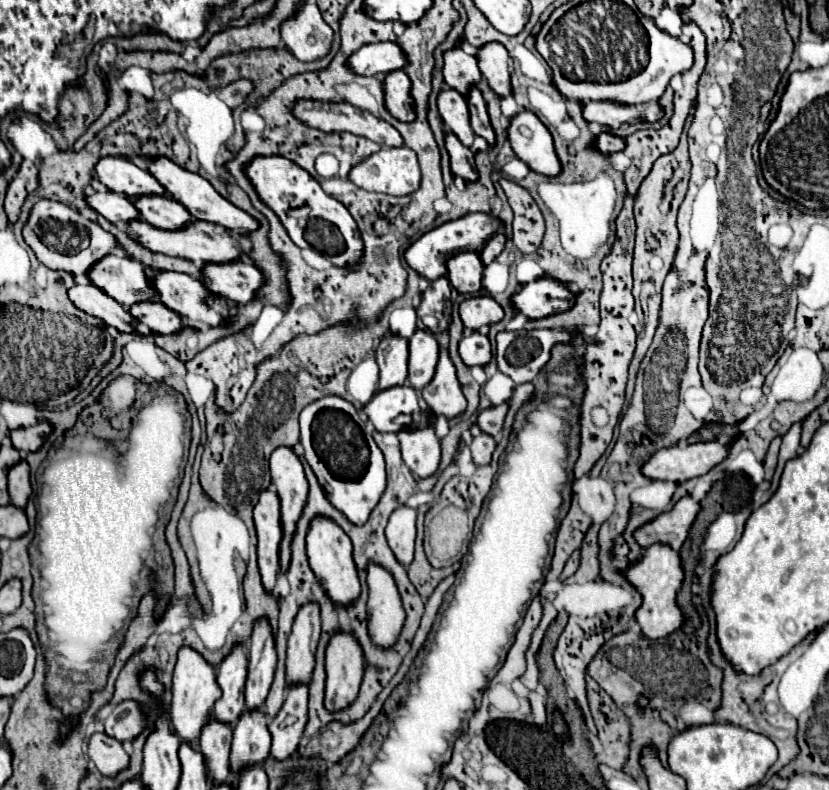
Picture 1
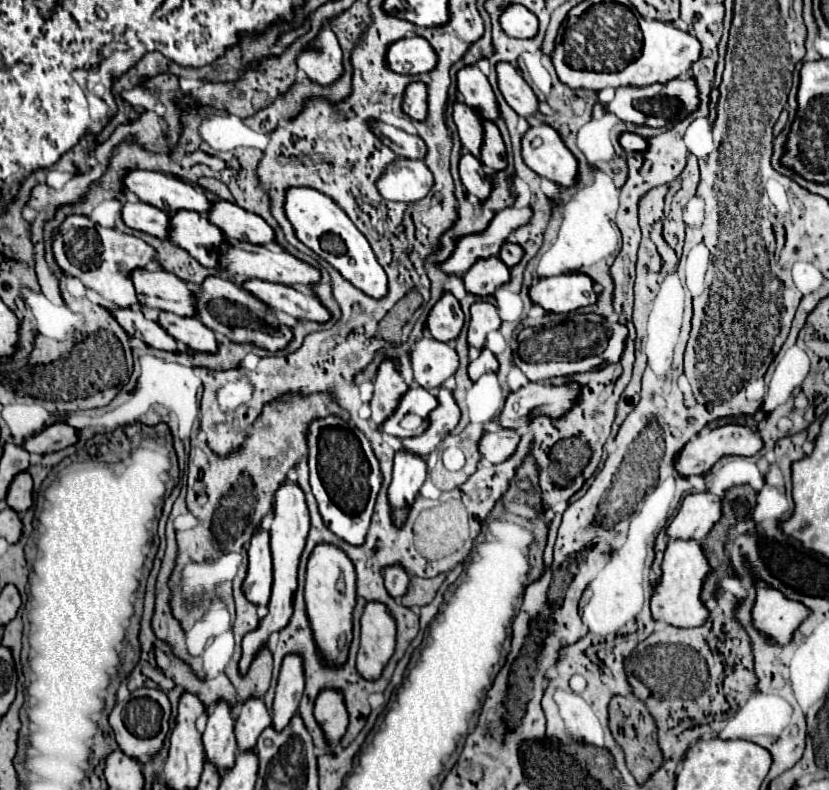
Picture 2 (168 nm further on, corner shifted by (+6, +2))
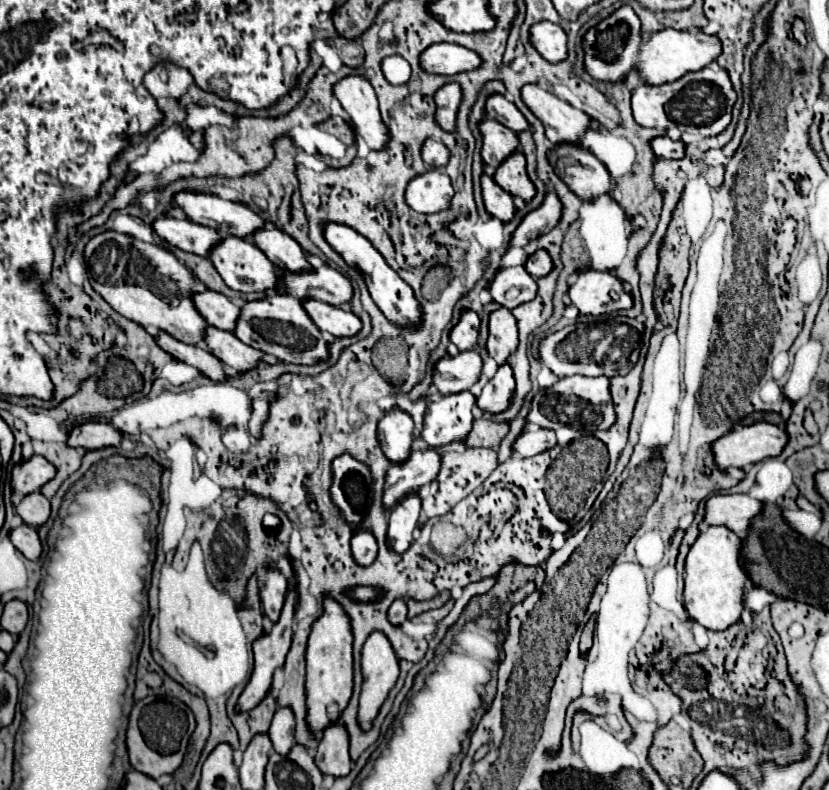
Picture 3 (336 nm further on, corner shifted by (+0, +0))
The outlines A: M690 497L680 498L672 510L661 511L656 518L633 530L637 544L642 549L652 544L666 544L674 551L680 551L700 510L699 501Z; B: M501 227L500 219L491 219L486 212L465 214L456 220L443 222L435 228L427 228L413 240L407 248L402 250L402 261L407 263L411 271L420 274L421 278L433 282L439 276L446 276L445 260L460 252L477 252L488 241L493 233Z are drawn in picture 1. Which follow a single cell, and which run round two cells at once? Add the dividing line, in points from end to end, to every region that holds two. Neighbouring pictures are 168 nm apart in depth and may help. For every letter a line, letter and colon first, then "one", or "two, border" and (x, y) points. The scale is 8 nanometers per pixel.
A: one
B: one

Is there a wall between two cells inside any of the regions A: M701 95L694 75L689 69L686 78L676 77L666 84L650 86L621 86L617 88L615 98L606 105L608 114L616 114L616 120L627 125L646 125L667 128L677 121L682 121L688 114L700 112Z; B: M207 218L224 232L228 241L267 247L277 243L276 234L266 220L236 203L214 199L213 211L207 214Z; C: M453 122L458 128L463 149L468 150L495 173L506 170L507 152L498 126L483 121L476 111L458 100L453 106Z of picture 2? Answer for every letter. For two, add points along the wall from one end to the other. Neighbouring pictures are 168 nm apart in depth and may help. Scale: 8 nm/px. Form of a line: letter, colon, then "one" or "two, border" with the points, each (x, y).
A: one
B: one
C: two, border (484, 122), (484, 139), (481, 144), (480, 157)

